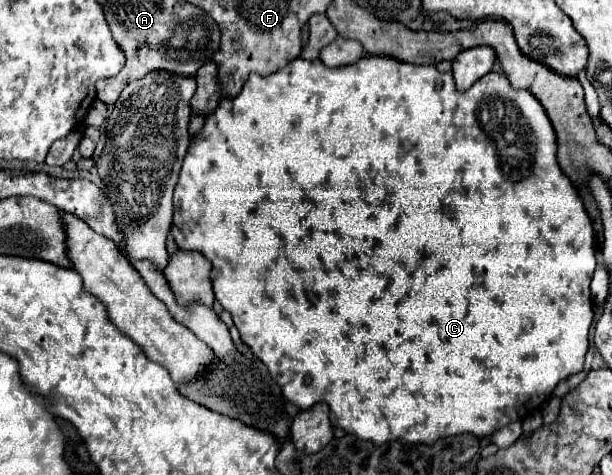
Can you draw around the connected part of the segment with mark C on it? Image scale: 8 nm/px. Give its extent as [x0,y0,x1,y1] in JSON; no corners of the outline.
[172,56,596,444]

